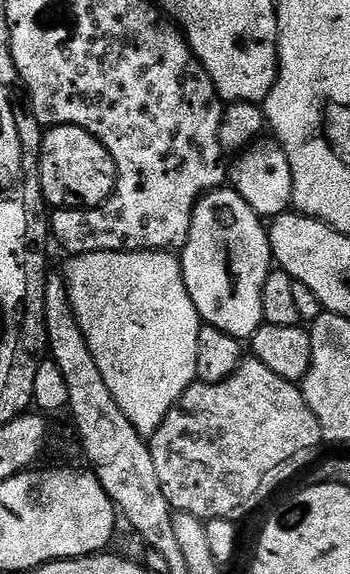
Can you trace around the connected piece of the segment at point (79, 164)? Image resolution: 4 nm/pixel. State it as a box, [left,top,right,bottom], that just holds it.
[41,125,117,208]

